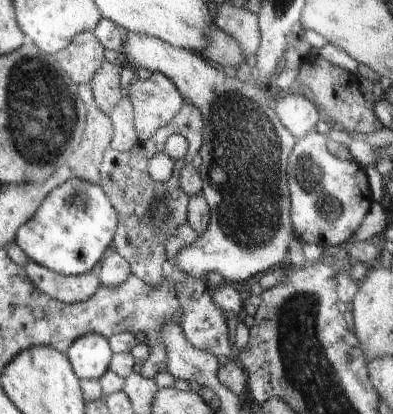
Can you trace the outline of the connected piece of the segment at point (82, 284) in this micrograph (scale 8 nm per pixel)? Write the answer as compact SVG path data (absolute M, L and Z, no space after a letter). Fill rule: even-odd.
M32 260L24 266L28 279L48 297L73 304L90 299L100 287L99 277L91 271L82 275L64 275Z

